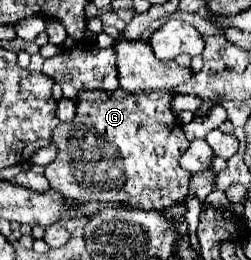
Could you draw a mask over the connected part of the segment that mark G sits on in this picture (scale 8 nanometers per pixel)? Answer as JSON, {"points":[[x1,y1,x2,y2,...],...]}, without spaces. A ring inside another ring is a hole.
{"points":[[119,87,113,93,103,90,88,90,88,101,78,99,76,115,72,121,60,123,52,133,52,143,58,147,58,155,46,165,46,179,66,199,74,201,120,201,138,209,164,211,188,193,190,173,180,167,180,157,190,145,182,131,178,115,172,111,170,91,150,90,128,93]]}

